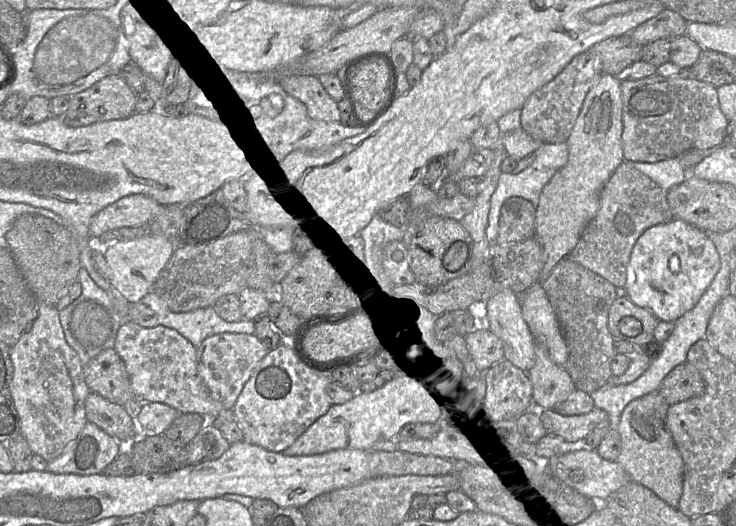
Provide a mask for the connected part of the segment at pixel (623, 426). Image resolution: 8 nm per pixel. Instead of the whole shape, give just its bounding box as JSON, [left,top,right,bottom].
[616,391,684,508]

